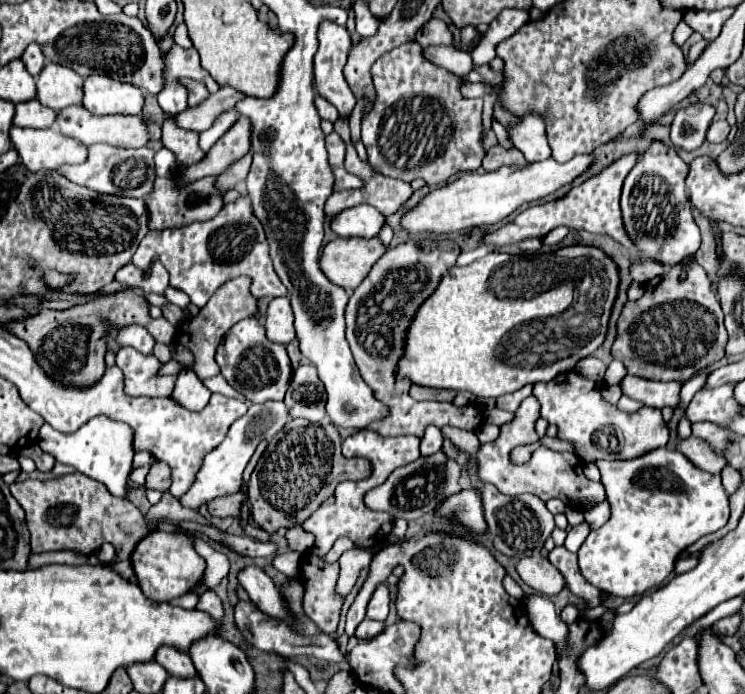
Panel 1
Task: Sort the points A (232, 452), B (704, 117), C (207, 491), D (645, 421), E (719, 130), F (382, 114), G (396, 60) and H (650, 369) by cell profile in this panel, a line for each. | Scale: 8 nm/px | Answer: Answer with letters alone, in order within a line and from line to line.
A C
B
D
E
F G
H

